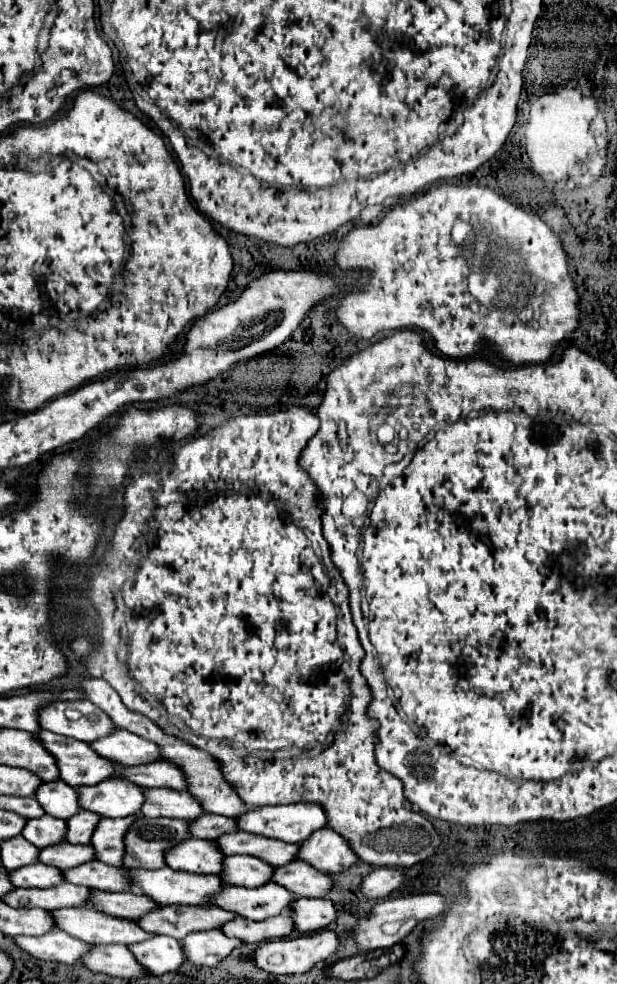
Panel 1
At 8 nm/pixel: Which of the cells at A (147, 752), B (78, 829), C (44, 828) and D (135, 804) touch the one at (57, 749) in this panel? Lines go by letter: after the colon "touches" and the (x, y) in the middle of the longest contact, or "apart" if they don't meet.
A: touches (103, 756)
B: apart
C: apart
D: touches (96, 783)

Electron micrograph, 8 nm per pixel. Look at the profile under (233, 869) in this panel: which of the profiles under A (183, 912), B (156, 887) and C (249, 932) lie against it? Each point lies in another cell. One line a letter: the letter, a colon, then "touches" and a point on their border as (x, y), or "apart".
A: apart
B: touches (222, 879)
C: apart

